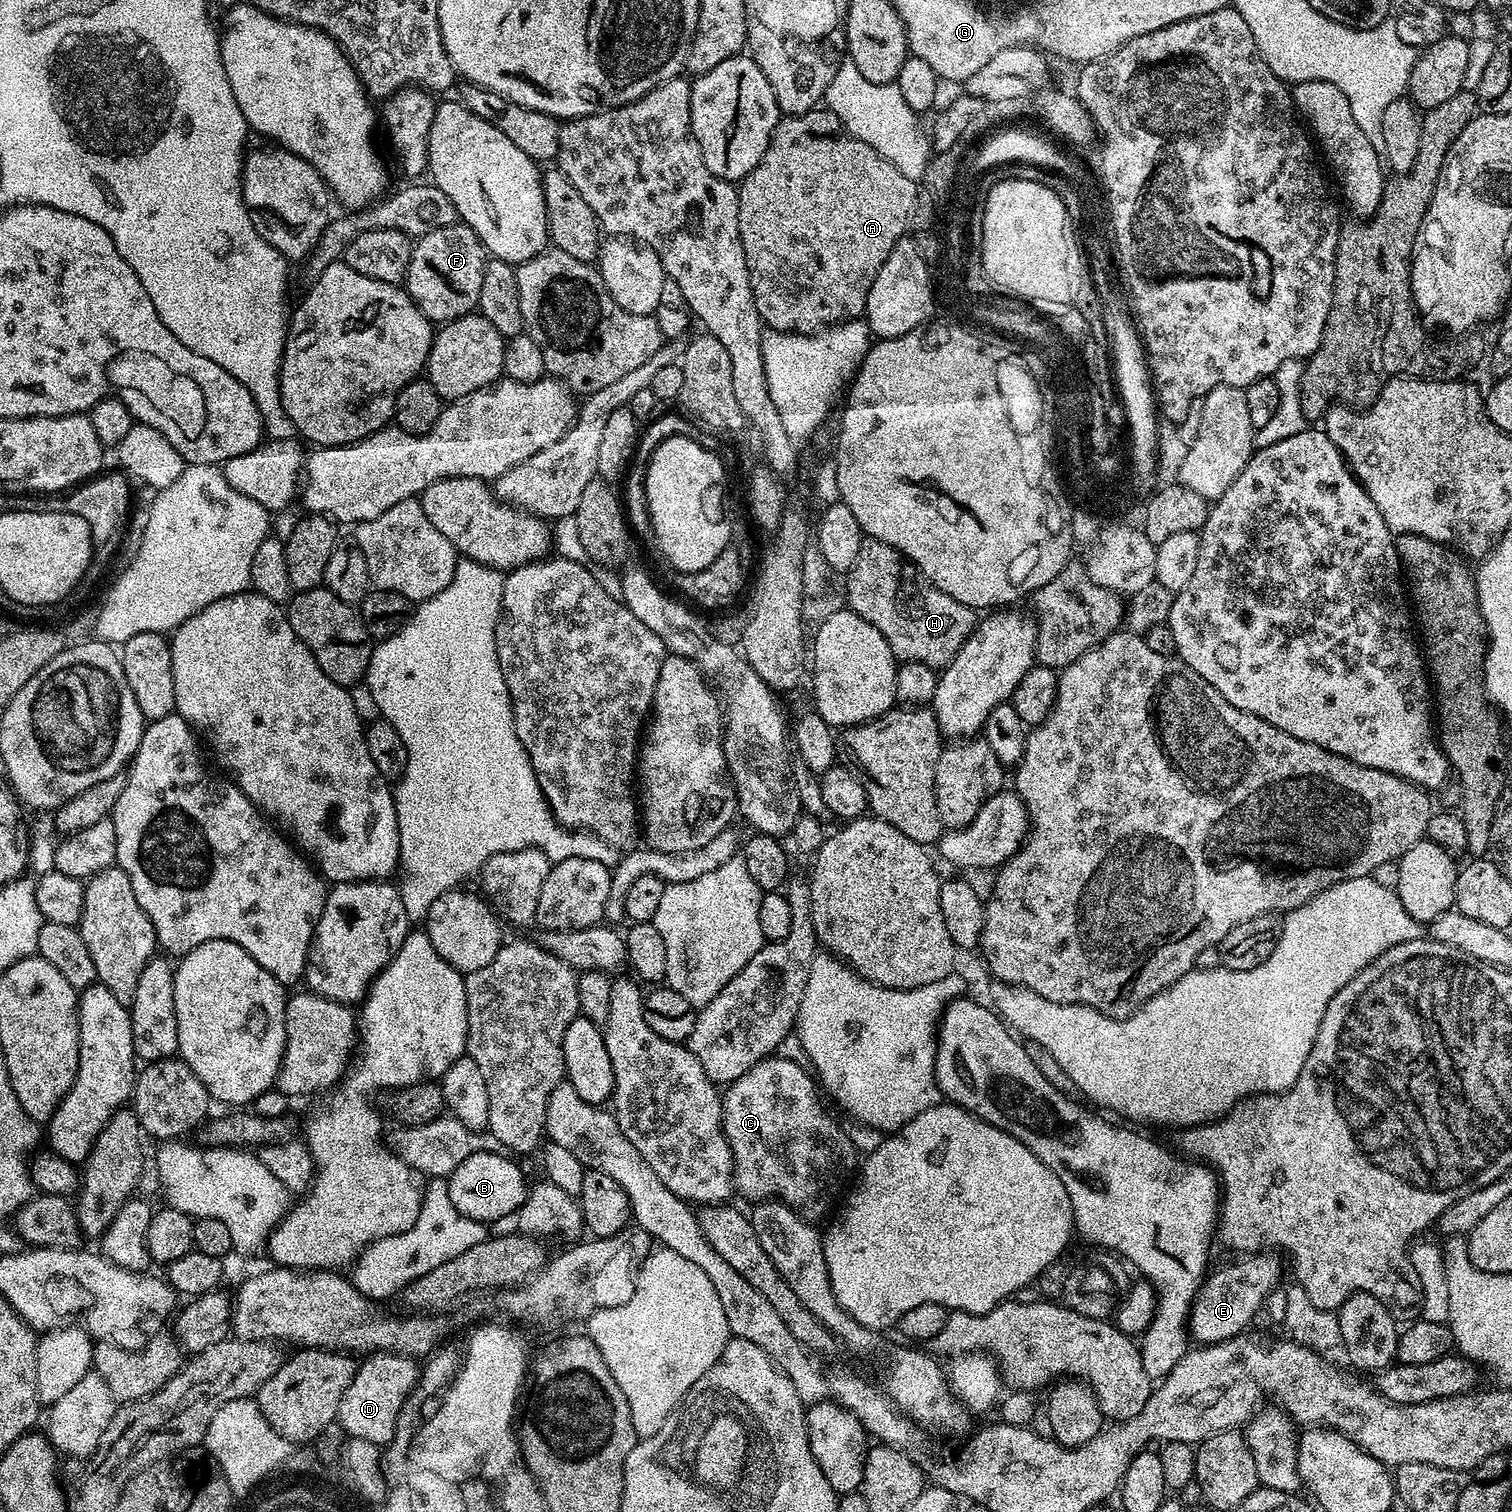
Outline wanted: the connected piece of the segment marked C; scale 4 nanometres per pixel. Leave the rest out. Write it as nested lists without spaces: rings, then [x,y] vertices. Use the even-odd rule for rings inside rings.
[[[773,1054],[767,1060],[759,1060],[754,1067],[746,1070],[746,1074],[742,1074],[742,1078],[738,1078],[723,1089],[720,1105],[722,1106],[724,1136],[732,1151],[732,1182],[739,1195],[741,1192],[746,1199],[752,1200],[751,1202],[770,1199],[781,1200],[786,1207],[793,1208],[800,1217],[809,1222],[817,1222],[816,1220],[822,1219],[827,1214],[828,1207],[835,1202],[836,1195],[839,1194],[840,1187],[844,1184],[844,1159],[848,1156],[848,1136],[840,1129],[839,1122],[824,1109],[819,1095],[821,1096],[821,1093],[818,1091],[817,1083],[810,1075],[809,1069],[803,1063],[788,1060],[779,1054]]]

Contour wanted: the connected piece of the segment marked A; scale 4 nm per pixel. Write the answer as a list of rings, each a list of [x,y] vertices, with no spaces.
[[[817,106],[811,112],[803,112],[797,116],[784,116],[779,120],[766,146],[766,154],[762,154],[762,162],[758,162],[758,166],[754,166],[754,170],[750,170],[750,174],[738,184],[740,193],[738,230],[742,250],[746,254],[746,270],[750,278],[754,302],[761,321],[774,332],[795,332],[797,336],[810,336],[834,324],[863,317],[870,286],[874,286],[874,278],[878,278],[878,270],[882,270],[882,262],[886,262],[890,250],[897,242],[905,239],[909,231],[918,195],[916,187],[918,187],[917,181],[902,174],[902,171],[883,157],[878,150],[872,149],[866,142],[852,136],[838,117],[824,106]]]

